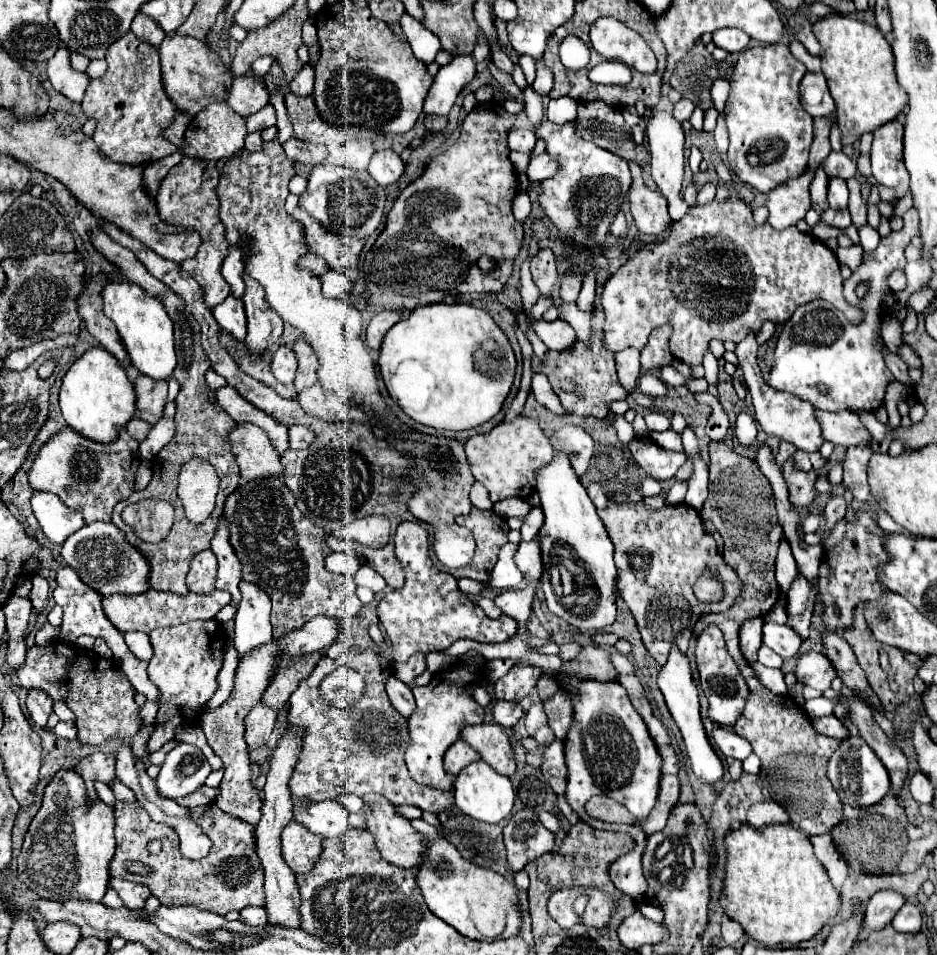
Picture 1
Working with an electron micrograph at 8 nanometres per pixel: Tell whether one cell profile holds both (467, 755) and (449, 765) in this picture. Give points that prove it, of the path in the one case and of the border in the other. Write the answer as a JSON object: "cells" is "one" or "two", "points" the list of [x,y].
{"cells":"one","points":[[459,763]]}

